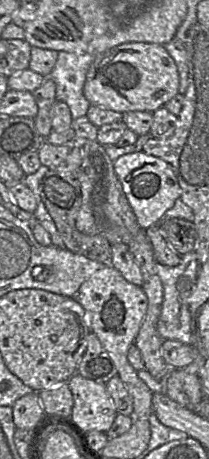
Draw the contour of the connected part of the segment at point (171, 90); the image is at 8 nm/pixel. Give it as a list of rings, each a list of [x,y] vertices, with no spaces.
[[[125,43],[95,56],[87,72],[84,96],[91,103],[120,113],[155,112],[179,93],[177,64],[164,45]]]

